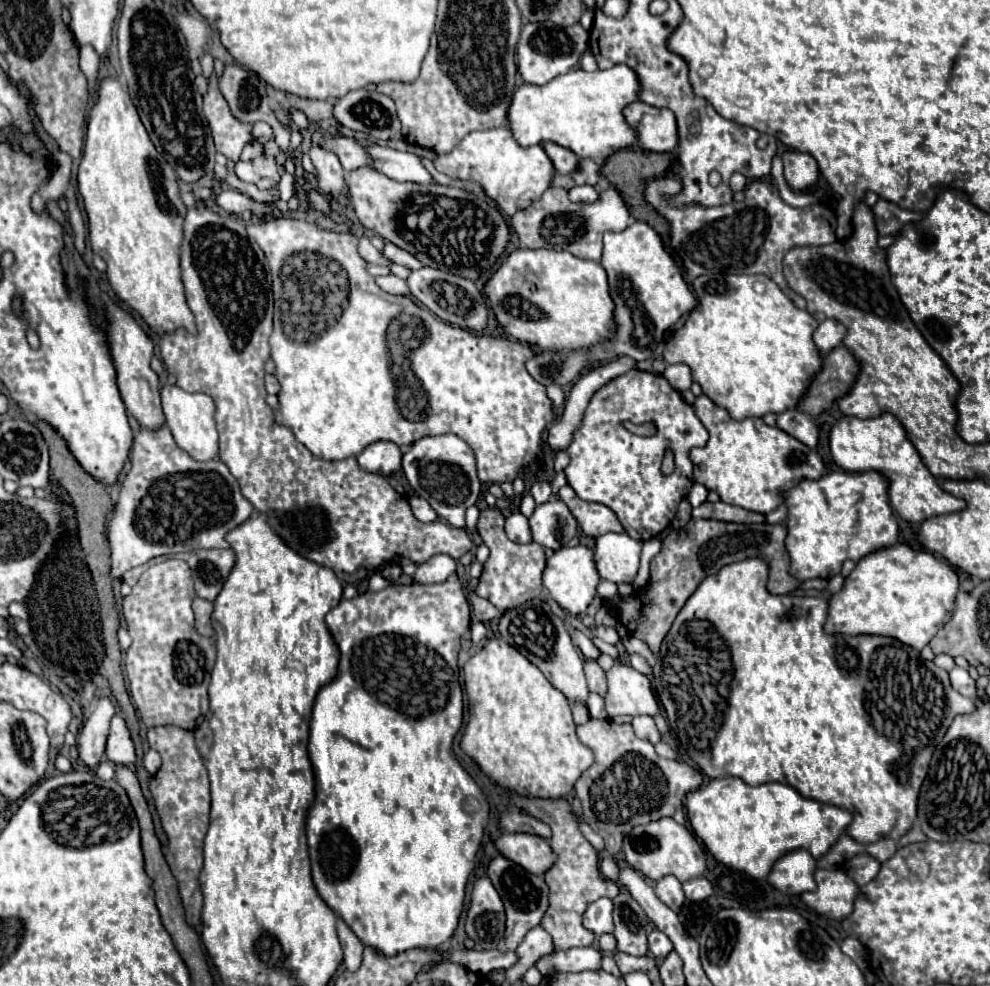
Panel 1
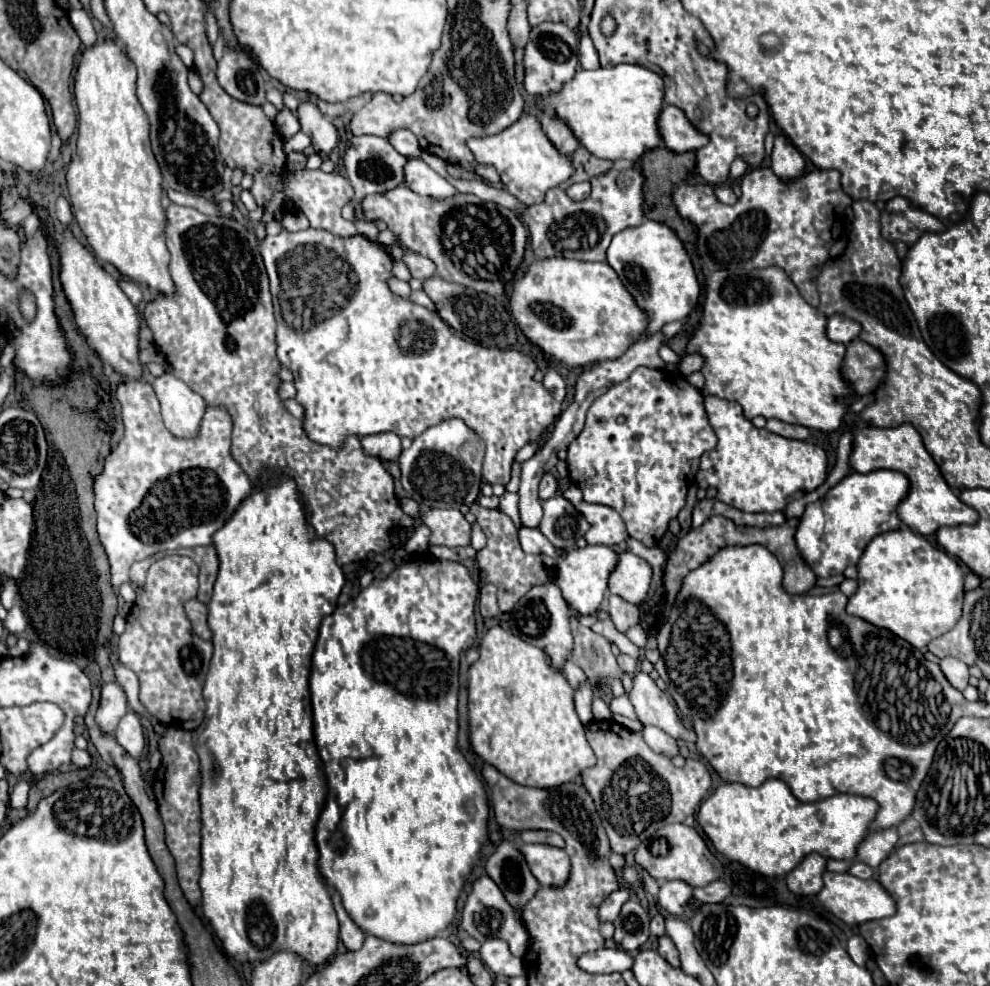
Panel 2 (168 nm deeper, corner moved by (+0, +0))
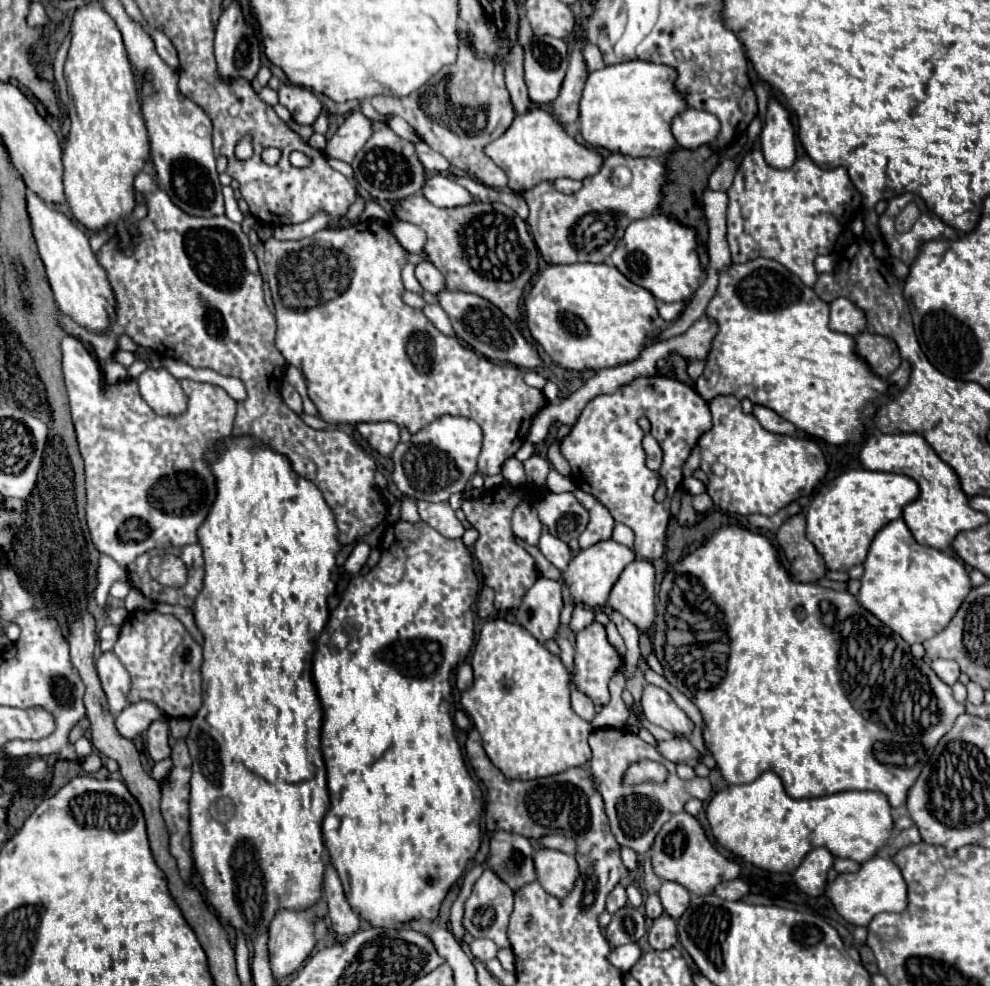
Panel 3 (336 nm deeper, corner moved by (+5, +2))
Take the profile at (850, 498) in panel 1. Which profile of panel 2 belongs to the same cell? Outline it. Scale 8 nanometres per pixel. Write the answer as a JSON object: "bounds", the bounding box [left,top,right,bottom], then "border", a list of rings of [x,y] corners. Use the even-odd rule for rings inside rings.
{"bounds":[795,469,909,577],"border":[[[879,469],[865,475],[858,472],[847,475],[829,489],[825,499],[807,505],[795,535],[803,559],[811,567],[819,565],[819,577],[839,575],[845,567],[857,565],[861,553],[875,535],[899,529],[901,521],[897,517],[897,505],[907,497],[907,491],[909,479],[899,471]]]}

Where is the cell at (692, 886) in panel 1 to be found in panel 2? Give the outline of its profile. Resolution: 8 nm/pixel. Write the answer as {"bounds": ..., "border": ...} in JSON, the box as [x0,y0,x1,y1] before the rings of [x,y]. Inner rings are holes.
{"bounds":[693,881,731,903],"border":[[[713,881],[707,887],[693,889],[693,897],[703,903],[721,903],[727,895],[731,895],[731,887],[725,881]]]}

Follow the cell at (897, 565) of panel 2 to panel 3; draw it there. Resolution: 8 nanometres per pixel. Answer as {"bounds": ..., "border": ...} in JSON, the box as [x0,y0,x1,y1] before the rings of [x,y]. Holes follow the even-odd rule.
{"bounds":[858,519,972,645],"border":[[[896,519],[876,533],[860,583],[858,603],[908,645],[922,643],[940,633],[972,587],[964,563],[950,553],[916,543],[904,519]]]}

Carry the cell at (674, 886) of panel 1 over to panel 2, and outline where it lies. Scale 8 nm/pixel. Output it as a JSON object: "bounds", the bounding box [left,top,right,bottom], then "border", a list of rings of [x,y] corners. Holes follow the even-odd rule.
{"bounds":[659,881,693,917],"border":[[[665,881],[659,891],[659,905],[675,917],[683,917],[687,903],[693,897],[693,887],[687,885],[685,881]]]}

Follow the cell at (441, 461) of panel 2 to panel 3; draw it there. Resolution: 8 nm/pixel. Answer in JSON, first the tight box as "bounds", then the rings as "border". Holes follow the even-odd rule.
{"bounds":[392,415,482,501],"border":[[[442,415],[424,429],[420,429],[408,443],[398,443],[392,453],[394,471],[392,481],[414,501],[448,501],[450,495],[462,493],[472,479],[476,469],[476,459],[482,447],[482,429],[476,421],[468,417]]]}

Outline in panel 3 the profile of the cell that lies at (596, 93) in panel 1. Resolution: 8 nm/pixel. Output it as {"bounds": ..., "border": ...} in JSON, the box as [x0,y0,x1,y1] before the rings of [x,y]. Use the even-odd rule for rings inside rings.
{"bounds":[580,61,686,161],"border":[[[626,61],[590,71],[580,99],[580,133],[584,141],[610,153],[664,161],[676,149],[670,121],[686,109],[682,97],[674,93],[674,77],[674,69],[648,61]]]}

